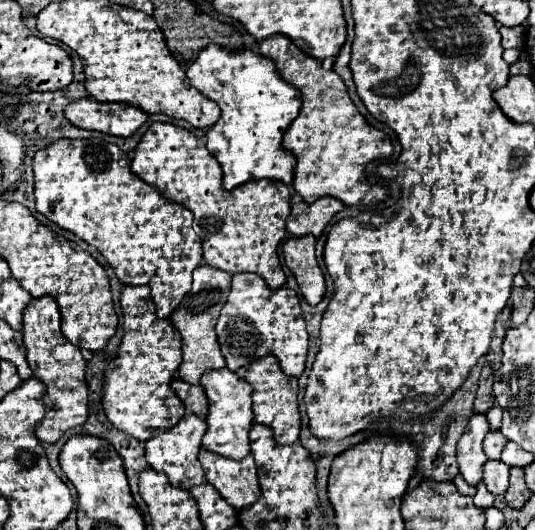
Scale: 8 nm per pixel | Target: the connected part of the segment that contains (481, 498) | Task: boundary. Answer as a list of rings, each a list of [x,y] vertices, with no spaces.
[[[483,482],[477,486],[477,494],[473,496],[473,500],[475,500],[475,506],[477,508],[481,508],[481,510],[487,510],[487,508],[491,508],[493,506],[493,502],[495,502],[495,496],[483,486]]]

